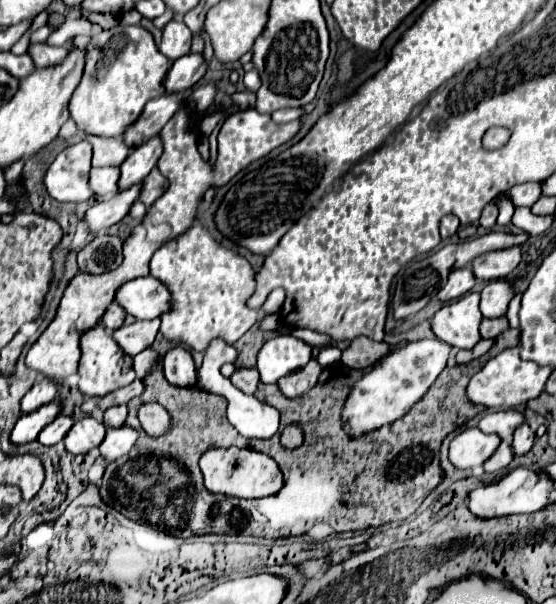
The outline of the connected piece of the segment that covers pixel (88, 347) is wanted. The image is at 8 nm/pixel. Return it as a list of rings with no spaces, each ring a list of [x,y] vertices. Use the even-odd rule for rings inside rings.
[[[101,324],[81,336],[81,362],[79,362],[79,390],[85,396],[105,396],[115,388],[123,388],[135,380],[133,358],[129,358],[119,344]]]

